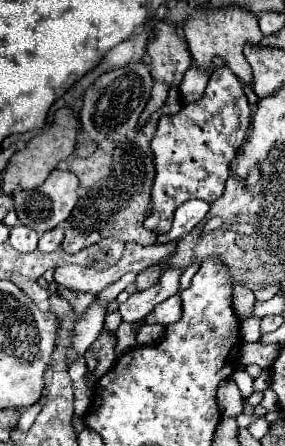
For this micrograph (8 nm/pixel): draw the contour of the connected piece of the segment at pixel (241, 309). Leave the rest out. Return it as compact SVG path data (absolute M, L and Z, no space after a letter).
M243 283L233 285L233 309L239 315L239 319L247 319L247 313L251 311L255 303L255 295L251 289L247 289Z

